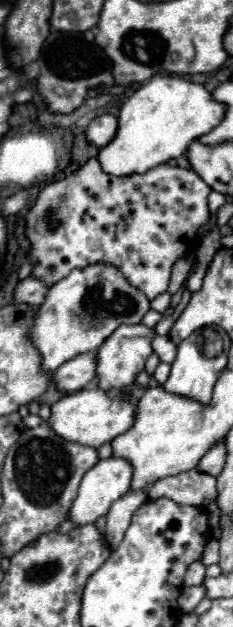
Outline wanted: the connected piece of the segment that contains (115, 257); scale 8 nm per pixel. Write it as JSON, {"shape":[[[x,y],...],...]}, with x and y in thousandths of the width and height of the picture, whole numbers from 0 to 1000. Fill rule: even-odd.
{"shape":[[[412,252],[378,255],[352,268],[292,278],[266,287],[189,297],[112,338],[112,376],[129,383],[129,421],[137,443],[180,447],[206,459],[249,447],[283,443],[309,431],[369,427],[386,421],[489,421],[575,459],[618,466],[635,478],[721,463],[738,421],[798,405],[798,386],[824,380],[867,357],[893,354],[893,309],[910,300],[833,274],[773,265],[695,262],[652,268],[644,278],[575,278],[541,284],[498,284],[446,278]]]}

